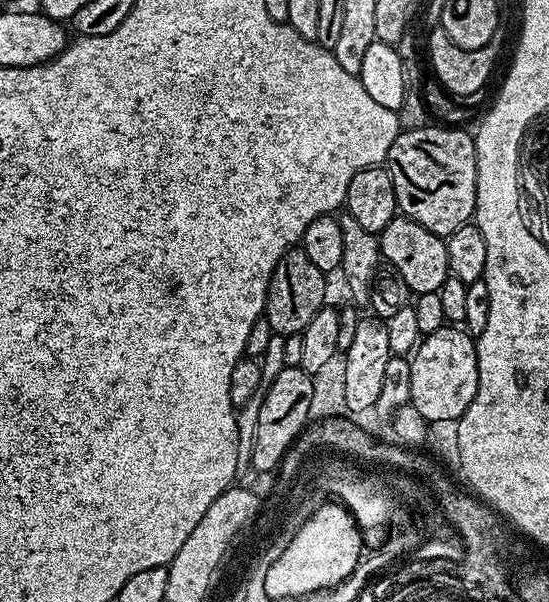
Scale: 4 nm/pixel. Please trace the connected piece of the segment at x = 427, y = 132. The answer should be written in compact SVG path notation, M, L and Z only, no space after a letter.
M432 124L436 126L420 126L417 130L401 129L399 136L390 148L386 165L394 180L394 192L399 213L406 218L413 218L422 228L430 232L447 236L453 234L460 226L469 225L468 218L477 213L476 197L476 143L473 135L464 128L453 128L448 124Z

